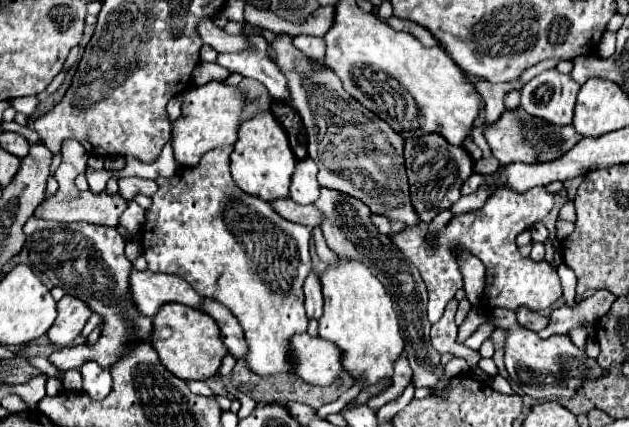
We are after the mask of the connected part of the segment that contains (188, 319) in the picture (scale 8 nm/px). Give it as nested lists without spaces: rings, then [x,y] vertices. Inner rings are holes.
[[[169,303],[153,317],[151,345],[159,353],[161,363],[177,377],[185,381],[205,381],[219,373],[221,361],[227,355],[227,347],[221,341],[221,329],[215,319],[193,307]]]

